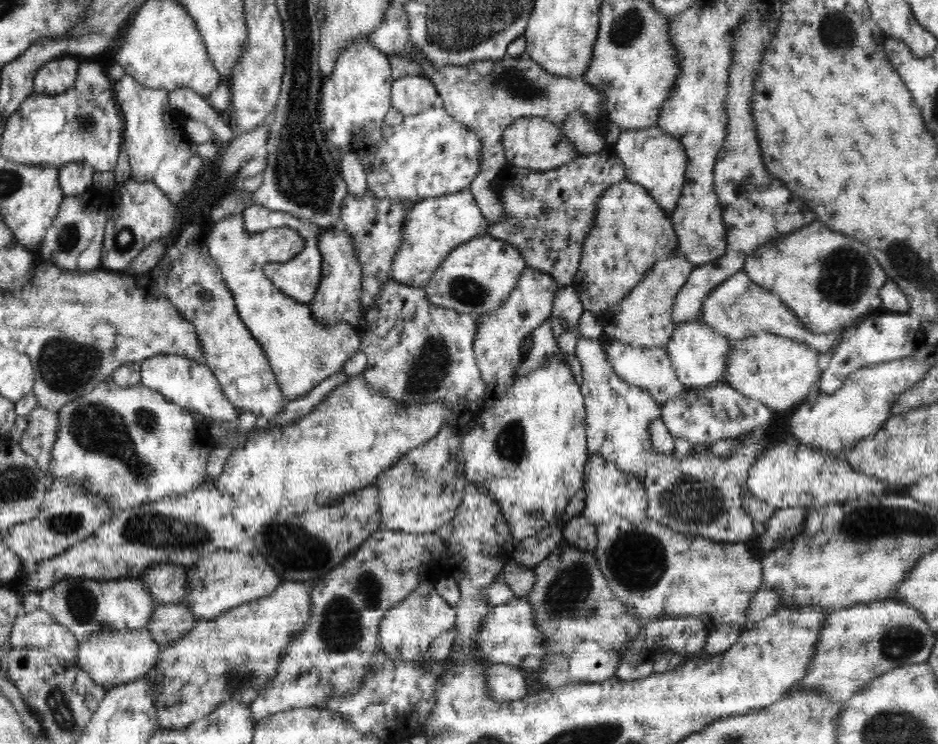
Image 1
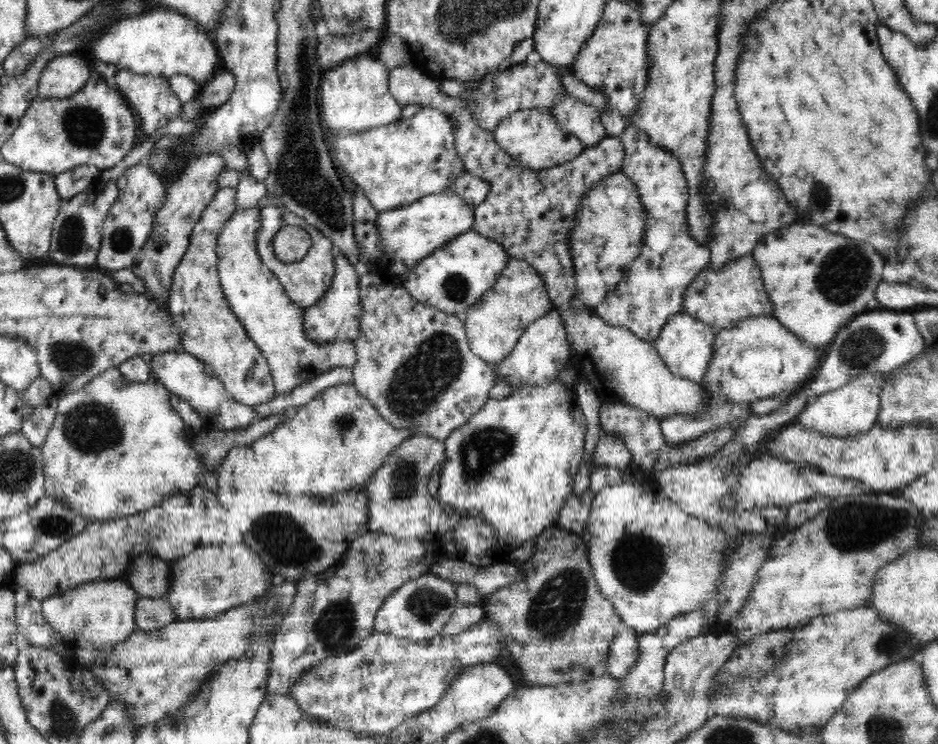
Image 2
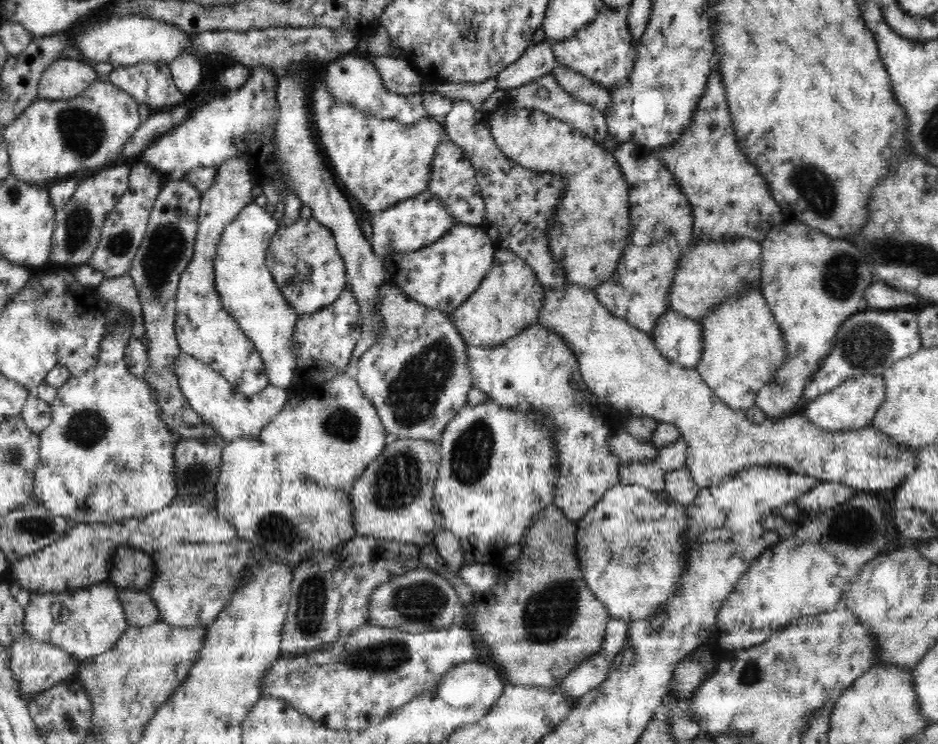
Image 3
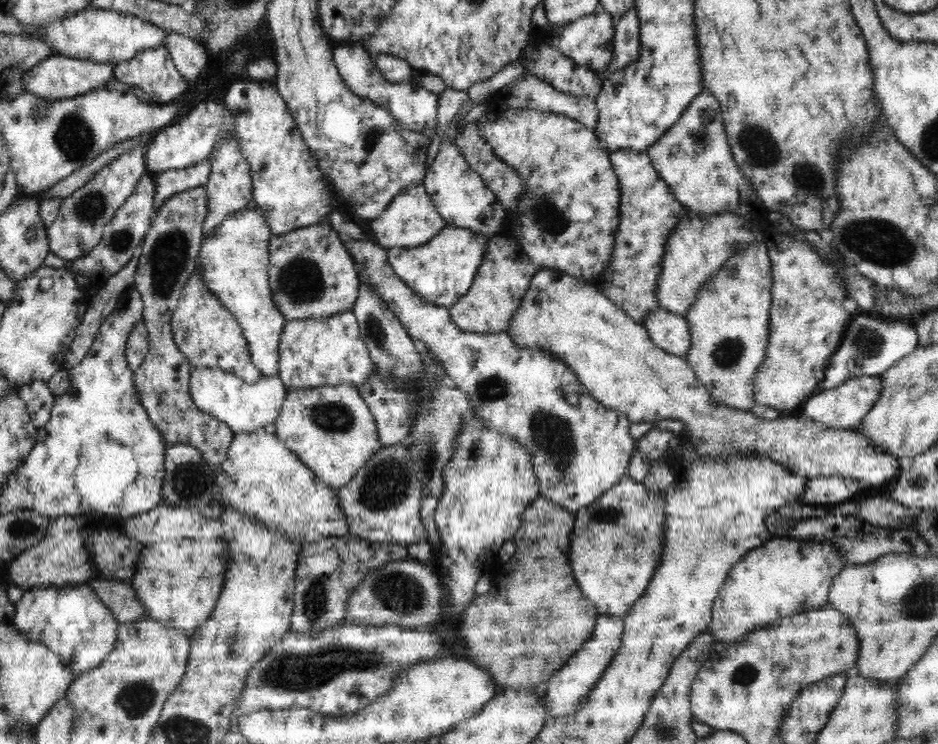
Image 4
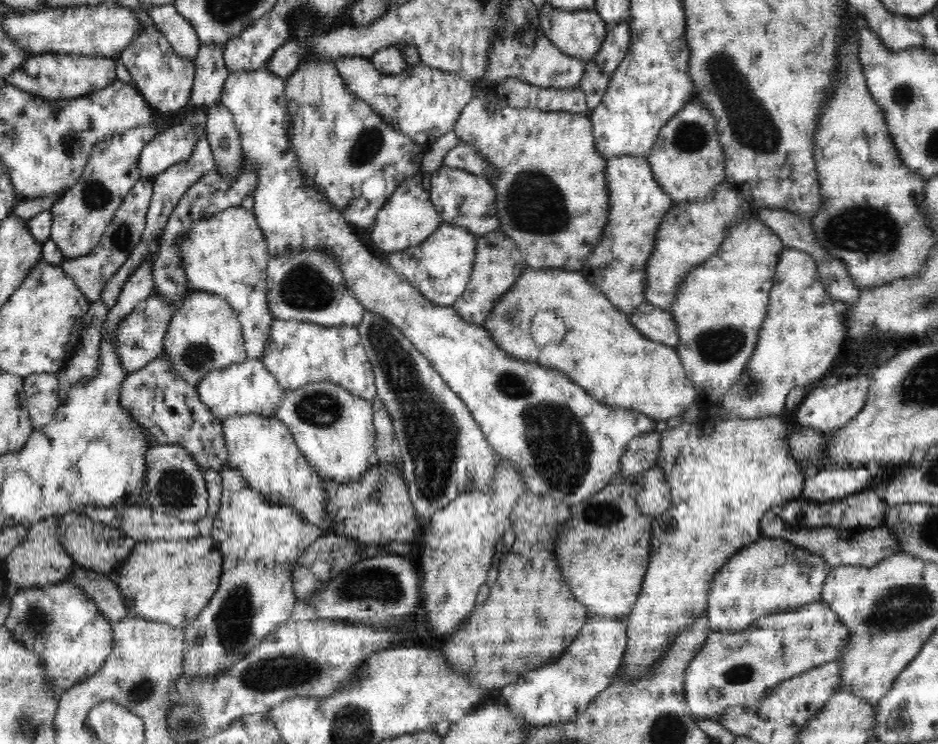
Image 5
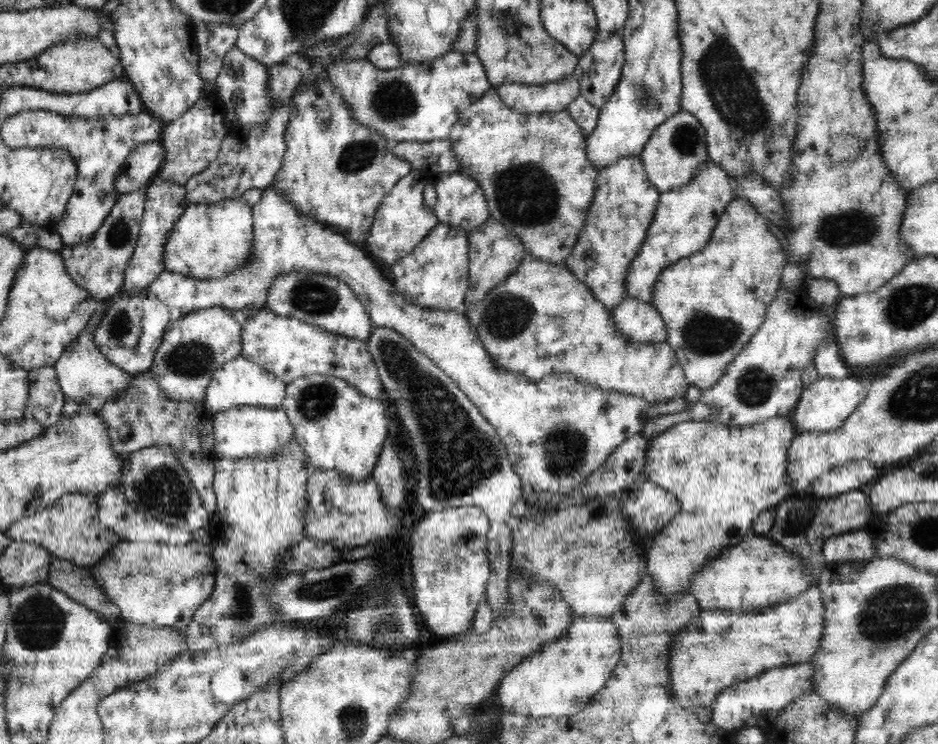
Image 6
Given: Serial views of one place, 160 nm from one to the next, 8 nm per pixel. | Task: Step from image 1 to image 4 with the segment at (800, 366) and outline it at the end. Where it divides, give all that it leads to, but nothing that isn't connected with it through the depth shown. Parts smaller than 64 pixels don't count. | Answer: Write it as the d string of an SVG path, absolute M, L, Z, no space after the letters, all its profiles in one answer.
M764 242L751 244L747 249L738 251L721 271L718 271L709 283L698 293L694 308L686 314L686 320L692 333L692 346L686 356L694 369L696 377L704 382L715 401L736 409L750 410L755 401L753 382L766 358L770 341L770 308L772 271L770 257Z

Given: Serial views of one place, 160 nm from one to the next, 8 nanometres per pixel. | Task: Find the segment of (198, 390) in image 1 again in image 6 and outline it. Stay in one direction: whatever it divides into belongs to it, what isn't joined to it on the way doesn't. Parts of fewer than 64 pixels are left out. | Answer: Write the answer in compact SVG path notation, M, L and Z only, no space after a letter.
M240 355L238 358L224 364L214 377L204 392L205 409L212 415L226 412L228 409L259 406L267 409L280 407L286 398L287 384L279 380L274 374L261 368L253 360Z

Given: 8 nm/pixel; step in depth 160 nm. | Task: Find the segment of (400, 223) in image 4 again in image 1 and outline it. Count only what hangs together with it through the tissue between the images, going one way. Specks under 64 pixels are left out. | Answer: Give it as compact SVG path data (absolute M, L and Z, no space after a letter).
M471 187L418 201L403 224L403 241L393 262L393 279L403 285L426 288L450 252L473 238L488 234L489 228L490 222L482 214Z

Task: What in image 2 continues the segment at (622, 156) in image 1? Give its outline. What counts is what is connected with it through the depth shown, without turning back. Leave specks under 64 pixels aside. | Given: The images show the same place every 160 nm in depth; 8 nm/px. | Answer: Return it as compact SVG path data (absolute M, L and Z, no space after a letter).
M629 124L619 134L625 159L621 171L638 187L648 229L641 255L626 276L597 308L597 316L612 328L624 328L639 340L655 343L670 318L683 312L685 290L710 262L711 252L694 242L686 227L688 183L673 152L652 144L646 132Z

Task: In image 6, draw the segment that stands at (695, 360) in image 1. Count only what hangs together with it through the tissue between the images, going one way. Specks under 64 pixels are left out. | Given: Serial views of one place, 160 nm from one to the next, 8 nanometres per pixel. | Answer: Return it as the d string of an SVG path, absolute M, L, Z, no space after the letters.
M628 297L620 308L612 312L620 333L626 339L638 343L667 342L666 323L653 304Z

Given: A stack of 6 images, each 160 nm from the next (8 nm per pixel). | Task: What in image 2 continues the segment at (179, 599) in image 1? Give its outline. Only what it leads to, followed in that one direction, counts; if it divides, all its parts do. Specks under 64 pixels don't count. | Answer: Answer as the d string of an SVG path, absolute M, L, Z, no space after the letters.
M142 555L134 559L125 572L128 581L140 599L162 598L171 587L171 563L158 556Z

